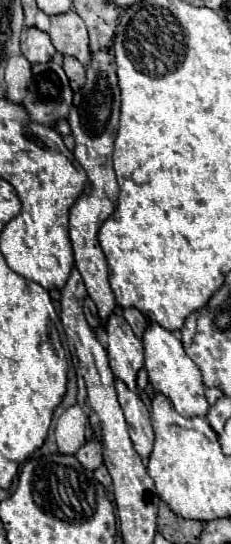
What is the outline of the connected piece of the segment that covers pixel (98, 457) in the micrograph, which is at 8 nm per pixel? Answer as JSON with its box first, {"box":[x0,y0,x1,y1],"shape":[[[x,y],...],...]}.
{"box":[75,437,103,471],"shape":[[[91,437],[91,439],[77,451],[75,457],[79,459],[79,463],[81,463],[85,469],[95,471],[97,467],[103,465],[103,449],[101,449],[101,443],[99,443],[95,437]]]}

